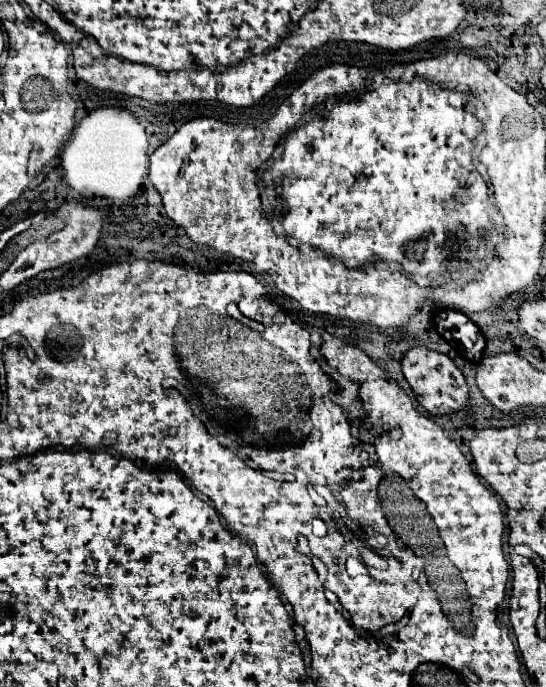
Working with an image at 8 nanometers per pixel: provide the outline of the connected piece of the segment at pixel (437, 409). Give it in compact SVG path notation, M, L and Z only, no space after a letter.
M411 348L403 356L403 374L407 382L411 384L417 402L431 414L431 416L443 416L451 412L459 412L469 402L469 386L461 372L461 368L447 356L439 354L427 348Z

